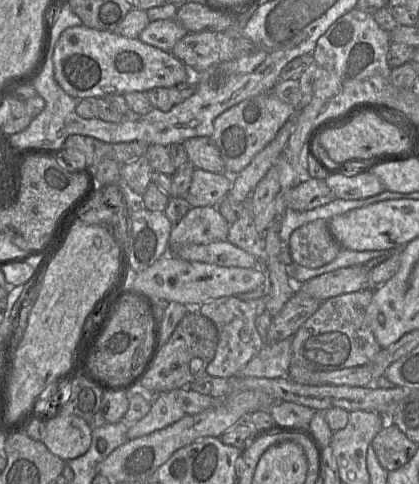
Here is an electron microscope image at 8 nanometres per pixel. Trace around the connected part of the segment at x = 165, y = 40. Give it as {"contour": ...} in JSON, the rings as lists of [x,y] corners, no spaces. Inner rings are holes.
{"contour":[[[163,19],[150,22],[138,38],[146,44],[171,52],[186,34],[188,31],[176,19]]]}

